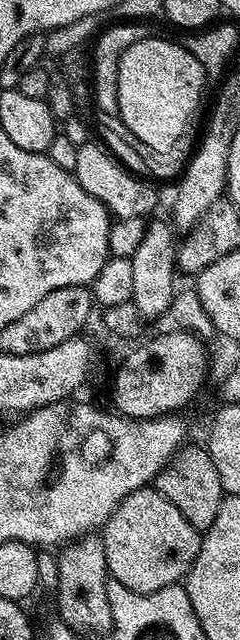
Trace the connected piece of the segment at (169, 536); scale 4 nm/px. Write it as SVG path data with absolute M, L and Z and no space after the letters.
M145 488L130 492L130 496L120 501L118 508L114 508L108 521L104 523L102 537L111 581L130 588L130 592L135 594L149 594L167 586L183 583L187 579L200 551L202 534L192 527L190 520L186 520L182 512L178 512L178 508L174 508L174 504L170 504L170 500L166 500L166 496L159 494L155 488Z

